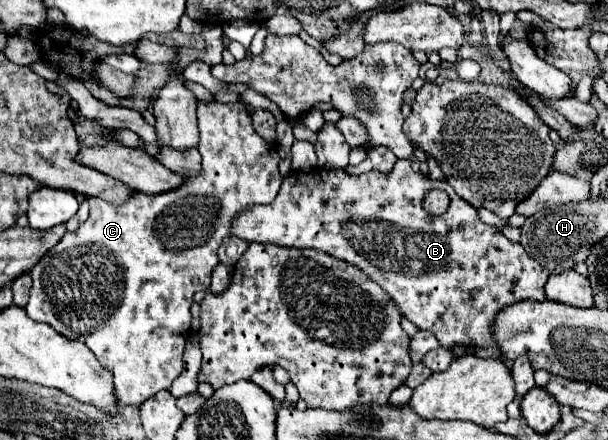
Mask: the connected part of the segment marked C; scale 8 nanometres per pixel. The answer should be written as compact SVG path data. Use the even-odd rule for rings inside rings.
M199 102L197 104L197 118L199 118L199 132L201 132L201 142L197 146L197 150L203 156L203 170L197 178L189 180L189 186L183 186L181 190L175 190L175 194L157 194L157 196L147 196L147 194L133 194L133 198L125 204L113 204L109 206L107 202L101 202L99 198L89 198L91 200L91 210L89 210L89 218L75 230L75 232L67 232L61 242L57 246L53 246L37 264L35 268L29 272L33 278L33 286L31 286L31 294L29 294L29 302L27 302L27 314L37 320L37 322L47 322L55 332L63 334L65 338L71 340L79 340L83 342L101 362L101 366L105 366L107 370L113 372L115 376L115 390L119 396L121 404L129 404L129 406L141 406L145 400L149 400L151 396L155 396L159 390L169 390L173 380L183 372L183 350L185 350L185 340L191 328L191 304L193 304L193 294L197 290L207 290L211 284L211 272L213 268L219 264L217 258L217 248L221 244L223 238L229 236L229 222L233 220L235 214L239 214L243 208L247 208L249 204L265 204L265 198L275 198L281 186L281 174L279 174L279 154L275 150L273 144L263 142L263 138L253 130L251 124L251 116L245 108L245 104L235 102L235 104L219 104L219 102ZM83 248L85 252L89 252L93 258L93 252L99 252L99 256L95 254L95 258L109 258L111 260L85 260L83 258Z

